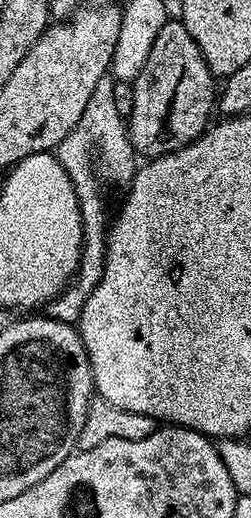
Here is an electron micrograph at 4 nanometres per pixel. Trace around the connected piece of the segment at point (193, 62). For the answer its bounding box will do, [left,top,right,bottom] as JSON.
[127,20,215,123]

